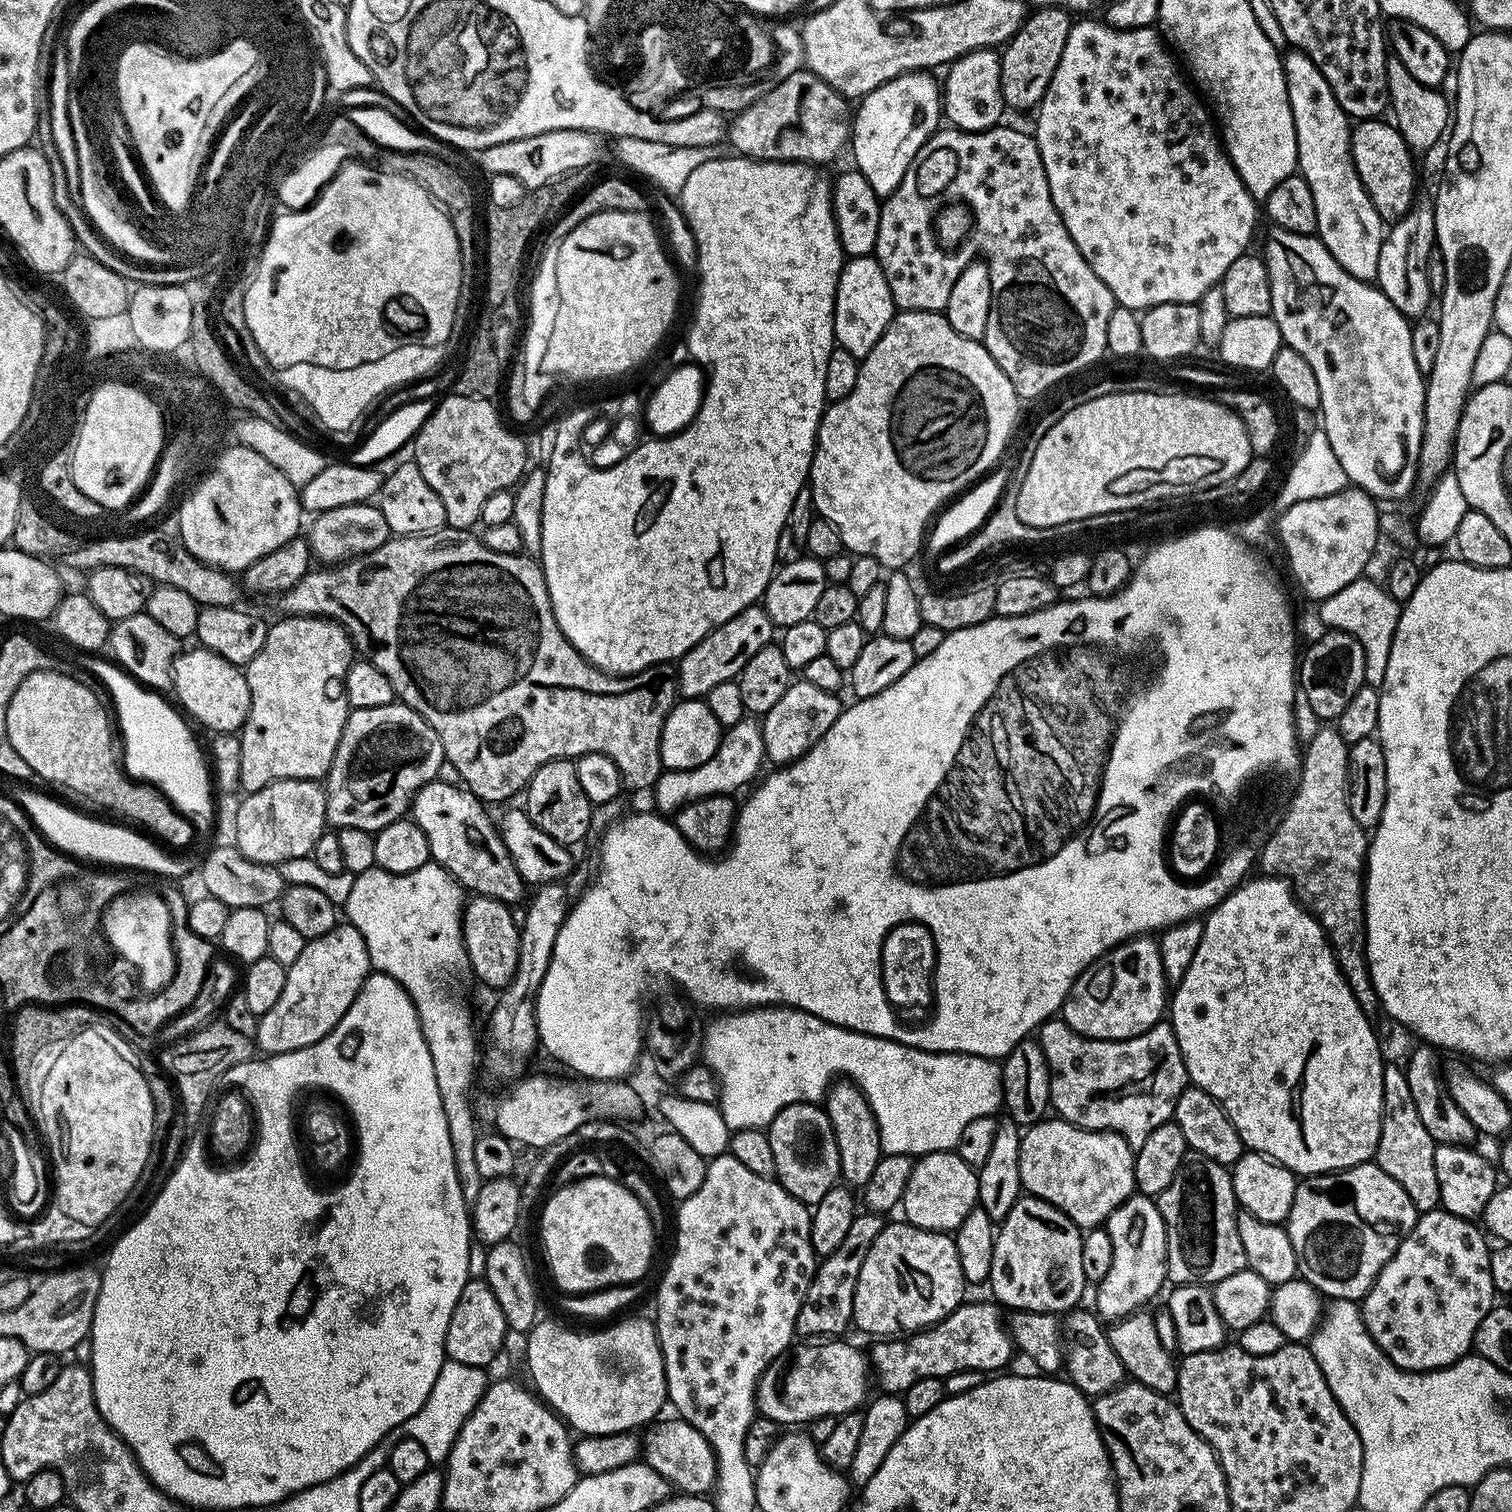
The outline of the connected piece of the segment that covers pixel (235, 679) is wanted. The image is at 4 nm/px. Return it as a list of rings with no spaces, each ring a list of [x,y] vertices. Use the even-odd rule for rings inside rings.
[[[192,646],[189,652],[188,649],[181,651],[172,664],[172,688],[180,699],[179,707],[193,721],[196,719],[198,723],[205,724],[209,733],[239,733],[244,727],[250,710],[250,690],[243,671],[226,662],[226,658],[218,658],[218,654],[199,646]]]

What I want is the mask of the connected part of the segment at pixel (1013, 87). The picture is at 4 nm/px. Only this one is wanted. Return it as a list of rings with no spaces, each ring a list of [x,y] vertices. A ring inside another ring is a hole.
[[[1040,6],[1029,11],[1024,24],[1003,45],[1000,52],[1001,94],[1009,109],[1035,109],[1039,105],[1050,86],[1050,78],[1054,78],[1054,70],[1058,70],[1058,62],[1062,58],[1062,50],[1066,50],[1066,38],[1070,38],[1073,23],[1067,8]]]

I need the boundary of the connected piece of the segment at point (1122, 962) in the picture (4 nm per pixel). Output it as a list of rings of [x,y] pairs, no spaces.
[[[1151,935],[1133,936],[1100,956],[1074,982],[1064,999],[1062,1018],[1079,1036],[1091,1040],[1129,1040],[1148,1032],[1155,1024],[1161,1023],[1166,1005],[1170,1000],[1170,985],[1162,970],[1160,945]]]

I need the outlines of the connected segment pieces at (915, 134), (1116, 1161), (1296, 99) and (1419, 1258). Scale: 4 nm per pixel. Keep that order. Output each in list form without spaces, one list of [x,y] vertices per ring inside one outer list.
[[[917,70],[904,72],[902,75],[870,90],[870,94],[859,97],[854,115],[850,120],[850,152],[856,159],[855,171],[860,172],[874,186],[877,196],[887,198],[892,191],[902,182],[910,162],[914,162],[914,154],[922,150],[922,146],[933,132],[942,124],[942,88],[931,71]]]
[[[1045,1118],[1029,1125],[1021,1135],[1019,1172],[1022,1188],[1031,1196],[1048,1201],[1062,1209],[1082,1230],[1101,1227],[1109,1214],[1135,1193],[1133,1158],[1135,1151],[1118,1130],[1098,1132],[1086,1126],[1072,1124],[1059,1118]]]
[[[1295,50],[1283,53],[1286,94],[1296,131],[1296,163],[1299,175],[1310,186],[1316,207],[1315,235],[1334,254],[1338,266],[1354,278],[1375,281],[1378,254],[1384,245],[1386,222],[1378,214],[1370,194],[1364,189],[1352,161],[1350,117],[1331,92],[1322,70],[1306,54]]]
[[[1443,1210],[1419,1213],[1415,1226],[1398,1246],[1394,1258],[1382,1266],[1378,1278],[1364,1295],[1360,1313],[1366,1322],[1366,1330],[1370,1330],[1370,1338],[1374,1338],[1394,1366],[1407,1372],[1434,1372],[1437,1368],[1457,1364],[1473,1351],[1478,1324],[1498,1300],[1490,1278],[1490,1244],[1484,1241],[1485,1233],[1476,1226],[1471,1220],[1463,1220]]]

